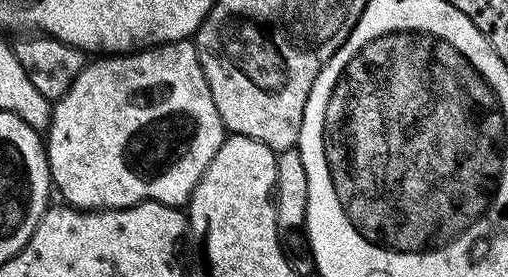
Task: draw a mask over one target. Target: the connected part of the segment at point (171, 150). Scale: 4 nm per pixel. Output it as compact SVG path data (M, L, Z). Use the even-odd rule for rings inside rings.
M190 39L175 40L171 44L160 44L126 54L107 54L84 63L81 74L69 86L69 90L59 100L54 101L51 109L51 123L45 129L45 145L48 158L48 169L51 171L51 183L54 191L64 196L70 207L80 210L106 210L109 208L128 208L142 200L152 200L162 204L183 206L190 201L195 187L201 182L209 162L213 162L213 154L223 145L225 129L217 114L217 106L213 106L213 94L209 94L209 86L205 82L205 74L201 70L201 62L197 58L197 50Z

